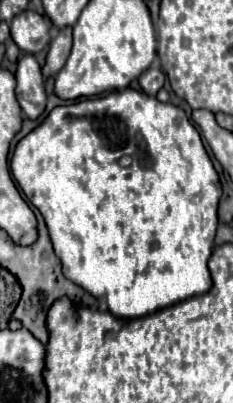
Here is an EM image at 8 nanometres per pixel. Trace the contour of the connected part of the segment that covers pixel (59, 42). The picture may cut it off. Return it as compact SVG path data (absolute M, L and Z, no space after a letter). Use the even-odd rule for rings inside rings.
M68 26L68 28L60 30L50 42L50 52L48 52L46 64L42 68L44 80L50 76L56 76L60 72L60 68L64 66L64 62L70 54L70 48L72 48L72 28Z

